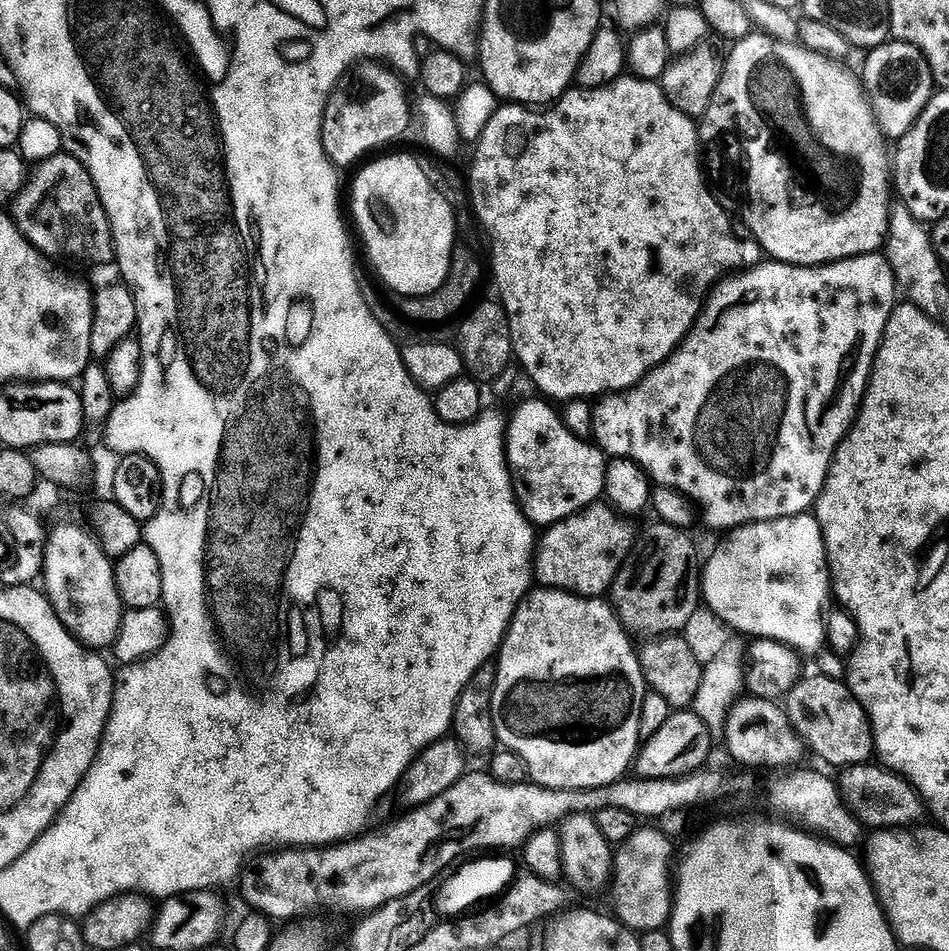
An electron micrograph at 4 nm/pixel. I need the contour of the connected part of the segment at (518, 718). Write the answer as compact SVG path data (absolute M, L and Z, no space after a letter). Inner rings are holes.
M532 590L521 600L508 625L508 635L504 637L498 653L496 664L496 685L492 695L492 717L496 739L507 751L518 754L528 768L529 777L539 787L557 790L587 790L589 788L605 788L617 780L625 779L624 772L633 767L638 749L642 744L640 734L640 719L642 718L642 702L649 692L649 686L644 680L644 671L640 665L637 649L632 648L633 637L629 635L619 616L616 615L611 603L600 598L577 596L571 592L559 590Z

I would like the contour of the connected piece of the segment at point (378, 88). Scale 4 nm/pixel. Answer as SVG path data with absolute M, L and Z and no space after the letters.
M364 62L351 73L347 82L333 92L328 100L322 122L322 142L326 154L337 169L345 170L355 160L363 161L367 152L380 148L383 144L392 144L408 128L408 92L404 89L405 81L393 69L378 62Z

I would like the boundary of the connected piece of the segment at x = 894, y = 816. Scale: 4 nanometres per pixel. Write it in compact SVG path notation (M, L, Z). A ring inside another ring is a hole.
M876 762L854 764L843 769L844 780L839 781L848 808L872 830L908 830L926 816L926 805L909 780Z

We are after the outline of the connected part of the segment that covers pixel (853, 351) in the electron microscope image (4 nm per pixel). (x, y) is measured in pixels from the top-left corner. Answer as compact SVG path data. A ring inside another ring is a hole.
M880 252L819 266L764 263L721 280L712 289L695 326L680 347L653 372L647 372L634 387L606 396L592 410L594 440L601 452L612 458L627 457L634 461L657 489L664 488L660 490L671 490L688 500L709 503L704 512L705 522L723 530L787 516L803 516L815 505L824 489L836 447L847 436L860 410L876 351L880 349L888 319L898 303L895 273L887 255ZM746 360L776 362L786 372L788 380L796 382L712 384L722 372ZM726 392L744 392L740 394L744 398L742 402L716 406L714 400L722 400ZM706 404L712 408L746 410L736 410L742 414L730 414L732 410L706 412ZM702 408L704 416L710 414L712 418L718 418L720 414L720 420L696 422Z

